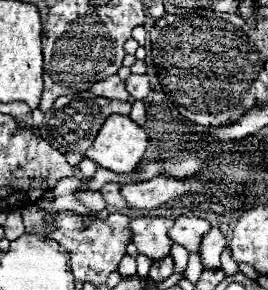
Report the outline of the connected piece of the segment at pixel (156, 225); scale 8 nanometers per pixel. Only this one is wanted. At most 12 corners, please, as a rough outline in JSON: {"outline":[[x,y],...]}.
{"outline":[[172,219],[130,221],[138,253],[154,261],[170,253]]}

